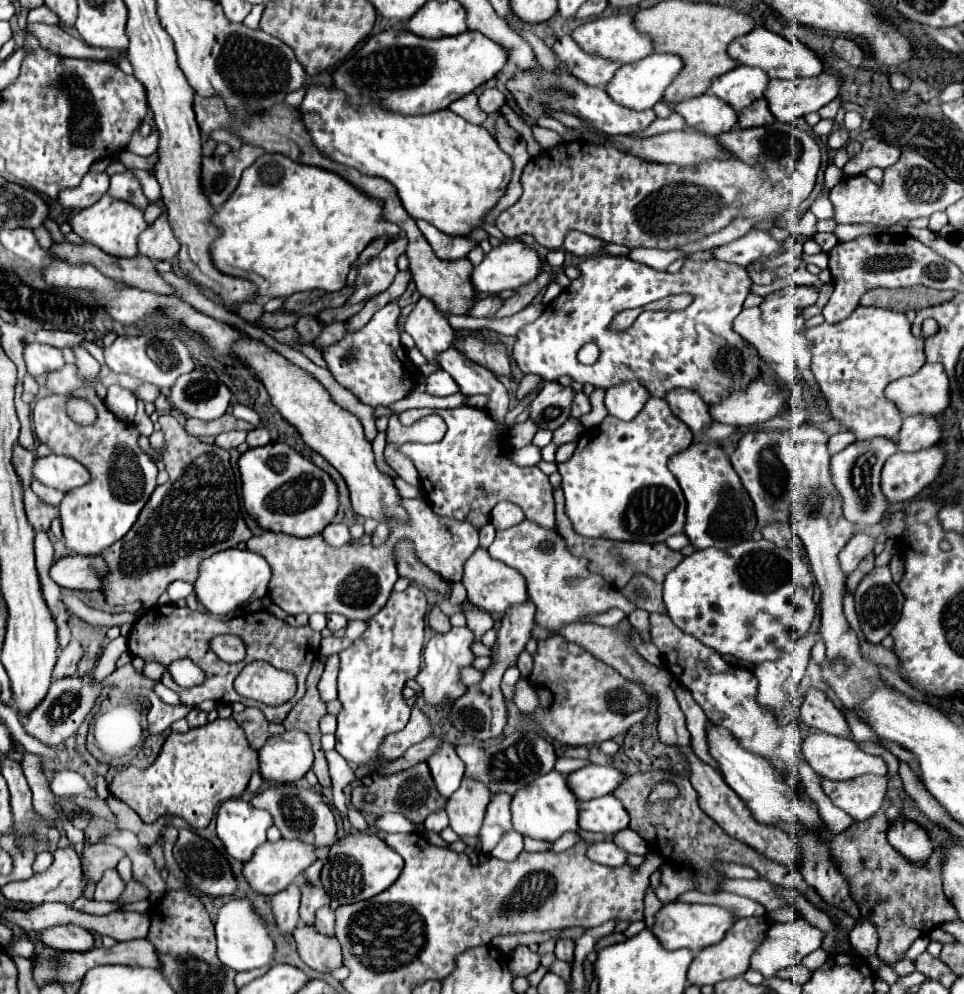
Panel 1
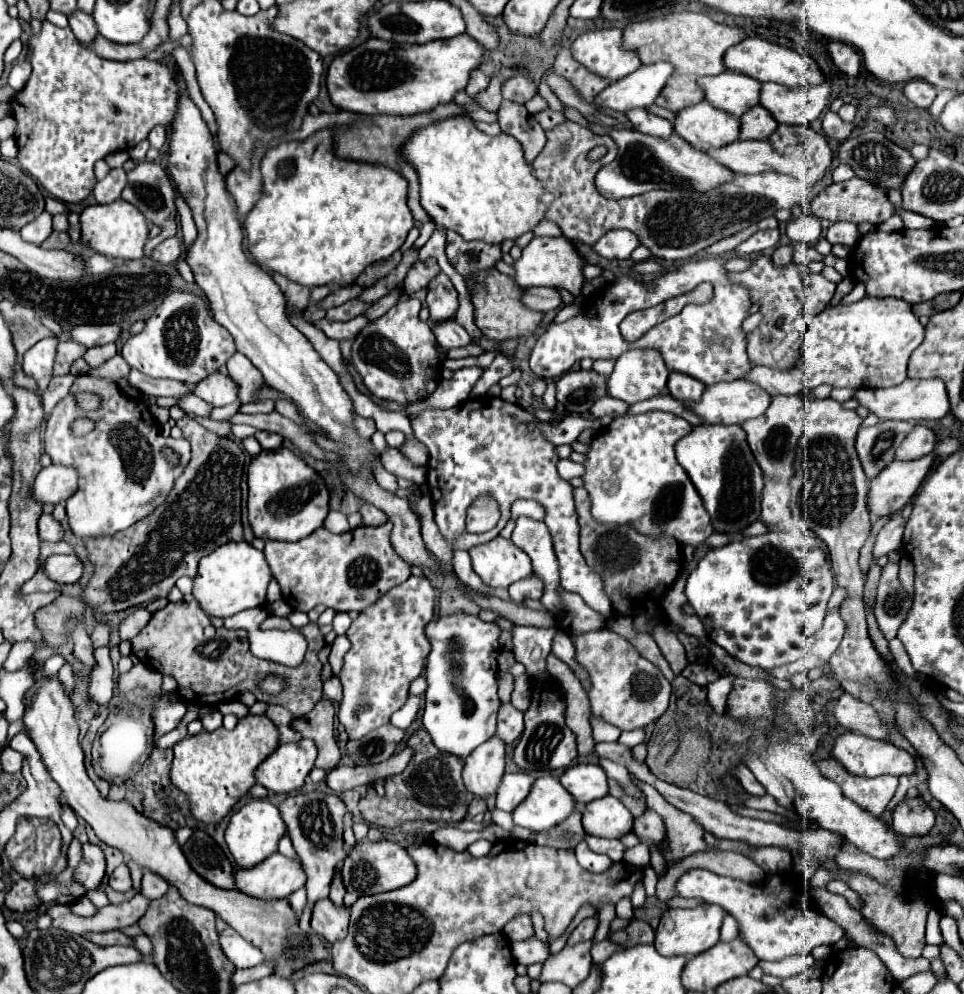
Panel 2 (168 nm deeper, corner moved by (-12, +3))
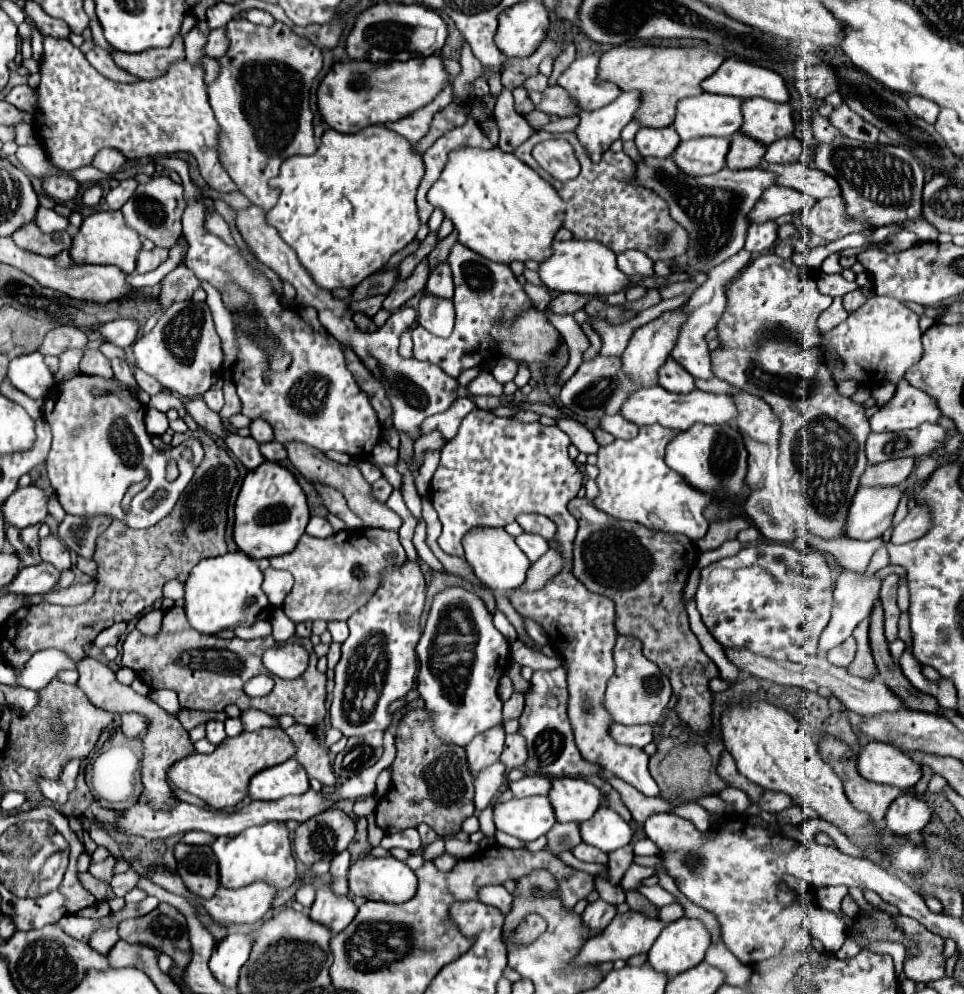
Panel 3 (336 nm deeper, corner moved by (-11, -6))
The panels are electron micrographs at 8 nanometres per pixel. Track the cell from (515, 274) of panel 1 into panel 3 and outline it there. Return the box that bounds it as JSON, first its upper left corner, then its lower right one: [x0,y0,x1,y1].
[540,240,630,296]

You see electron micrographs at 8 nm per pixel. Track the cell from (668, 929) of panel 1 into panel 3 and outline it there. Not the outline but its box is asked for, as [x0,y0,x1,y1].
[648,918,710,978]

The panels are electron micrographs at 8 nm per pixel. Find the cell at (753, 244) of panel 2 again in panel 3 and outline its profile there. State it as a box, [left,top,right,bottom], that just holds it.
[746,222,776,252]

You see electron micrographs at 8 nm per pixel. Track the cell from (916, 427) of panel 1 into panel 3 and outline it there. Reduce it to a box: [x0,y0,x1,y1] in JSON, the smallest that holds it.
[860,458,914,486]

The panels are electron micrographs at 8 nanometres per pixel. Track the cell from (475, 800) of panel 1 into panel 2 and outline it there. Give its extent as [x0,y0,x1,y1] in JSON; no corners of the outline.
[463,737,505,801]

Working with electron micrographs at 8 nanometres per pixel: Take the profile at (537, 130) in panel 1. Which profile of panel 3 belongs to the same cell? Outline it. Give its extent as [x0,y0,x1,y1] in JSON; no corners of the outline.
[524,110,556,130]

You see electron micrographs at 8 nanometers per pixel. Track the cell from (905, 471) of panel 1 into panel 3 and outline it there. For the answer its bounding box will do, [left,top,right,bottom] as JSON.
[844,486,900,540]

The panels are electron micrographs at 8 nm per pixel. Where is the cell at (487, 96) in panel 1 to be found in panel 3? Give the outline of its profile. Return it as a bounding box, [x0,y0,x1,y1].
[524,74,548,90]

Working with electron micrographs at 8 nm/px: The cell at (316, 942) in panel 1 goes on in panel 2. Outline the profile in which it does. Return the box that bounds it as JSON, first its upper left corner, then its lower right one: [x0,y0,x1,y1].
[311,899,349,943]

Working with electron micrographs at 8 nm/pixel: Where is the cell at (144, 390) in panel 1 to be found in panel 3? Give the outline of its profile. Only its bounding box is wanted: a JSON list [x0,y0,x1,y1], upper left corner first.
[220,381,242,422]

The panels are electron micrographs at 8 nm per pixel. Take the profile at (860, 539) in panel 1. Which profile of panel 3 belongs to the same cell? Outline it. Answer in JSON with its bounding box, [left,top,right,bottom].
[890,504,932,544]

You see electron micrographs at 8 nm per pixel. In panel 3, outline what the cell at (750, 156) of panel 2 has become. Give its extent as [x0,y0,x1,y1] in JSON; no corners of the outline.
[764,162,840,202]

